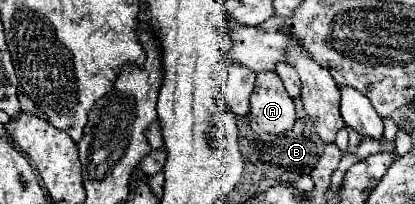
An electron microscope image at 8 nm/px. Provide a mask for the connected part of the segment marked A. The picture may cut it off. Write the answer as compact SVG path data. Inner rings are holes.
M259 72L251 96L249 124L255 134L281 134L295 124L295 104L275 72Z

